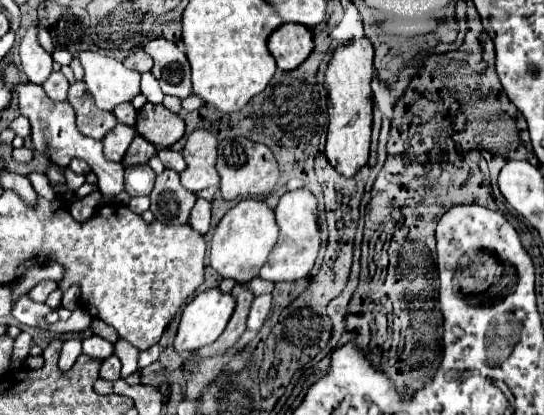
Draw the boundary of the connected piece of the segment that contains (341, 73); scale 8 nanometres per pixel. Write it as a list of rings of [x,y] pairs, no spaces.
[[[355,39],[345,47],[335,49],[333,59],[329,61],[325,73],[325,87],[329,91],[329,131],[327,131],[327,145],[325,155],[329,163],[335,167],[337,173],[343,177],[355,177],[369,159],[369,145],[371,145],[371,125],[373,125],[373,95],[371,95],[371,81],[373,81],[373,45],[369,39]]]

